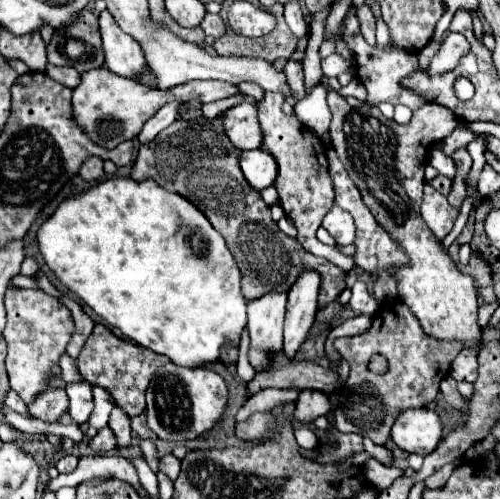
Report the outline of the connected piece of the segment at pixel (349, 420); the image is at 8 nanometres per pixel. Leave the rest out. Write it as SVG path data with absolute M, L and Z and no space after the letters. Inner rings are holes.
M400 299L380 303L374 313L372 327L356 337L338 337L336 351L348 361L350 375L338 395L334 409L336 429L342 433L358 433L372 439L376 445L386 445L394 419L406 409L418 409L432 403L440 391L440 381L450 373L454 357L460 353L460 343L442 343L430 339L414 313ZM372 355L384 355L390 363L386 375L374 375L366 363Z

